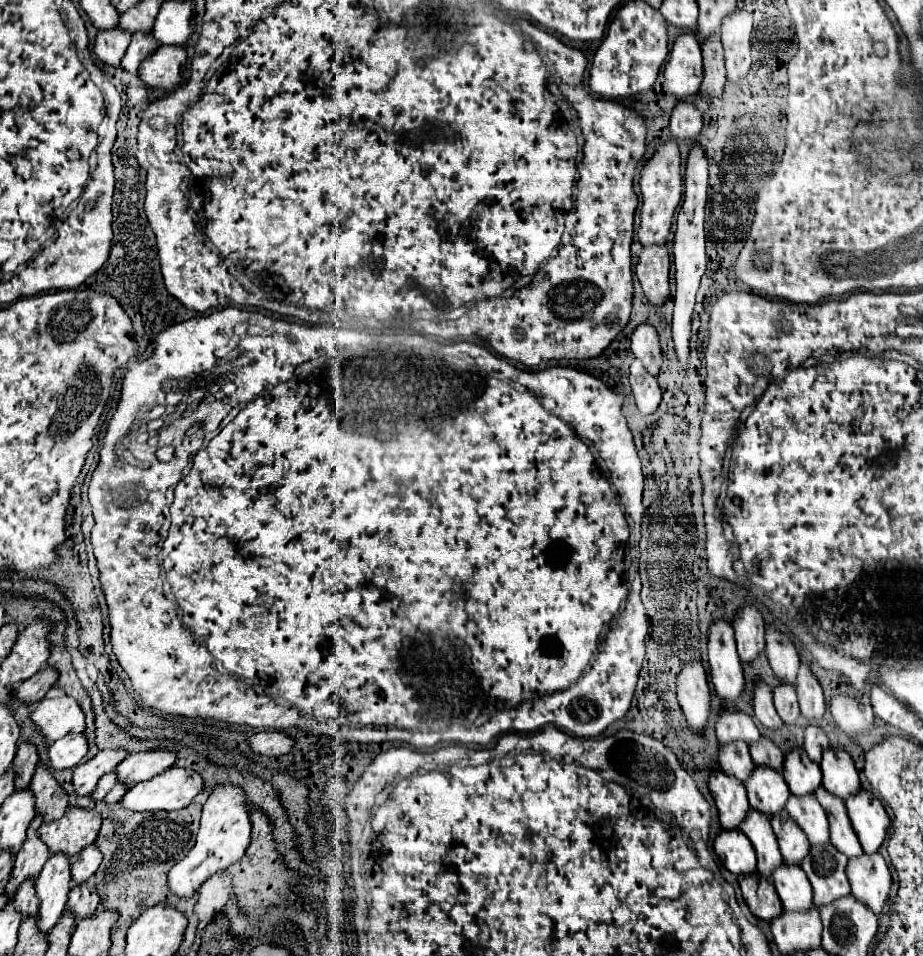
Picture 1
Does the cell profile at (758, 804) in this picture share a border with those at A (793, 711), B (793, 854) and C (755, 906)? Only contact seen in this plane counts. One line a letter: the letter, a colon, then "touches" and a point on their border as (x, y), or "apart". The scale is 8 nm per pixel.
A: apart
B: touches (778, 813)
C: apart

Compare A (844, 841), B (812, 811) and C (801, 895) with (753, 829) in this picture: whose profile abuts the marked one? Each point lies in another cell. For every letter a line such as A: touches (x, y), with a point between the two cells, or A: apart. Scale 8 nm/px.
A: apart
B: apart
C: touches (774, 871)

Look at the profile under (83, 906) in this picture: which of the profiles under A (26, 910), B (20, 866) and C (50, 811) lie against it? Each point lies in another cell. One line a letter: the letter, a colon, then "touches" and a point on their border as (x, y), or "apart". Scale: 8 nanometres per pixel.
A: apart
B: apart
C: apart

